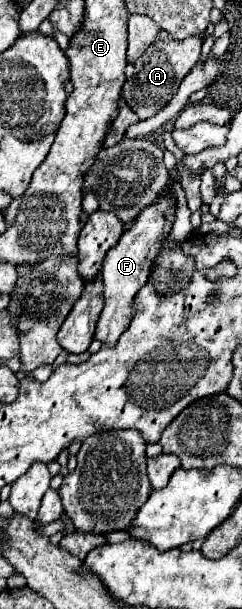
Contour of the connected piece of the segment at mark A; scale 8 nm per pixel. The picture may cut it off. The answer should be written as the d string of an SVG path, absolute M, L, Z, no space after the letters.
M191 36L185 40L157 40L143 52L143 56L135 62L135 74L123 84L123 98L141 120L157 114L159 108L163 108L171 100L183 76L187 76L187 72L197 64L201 56L201 46L203 38Z

